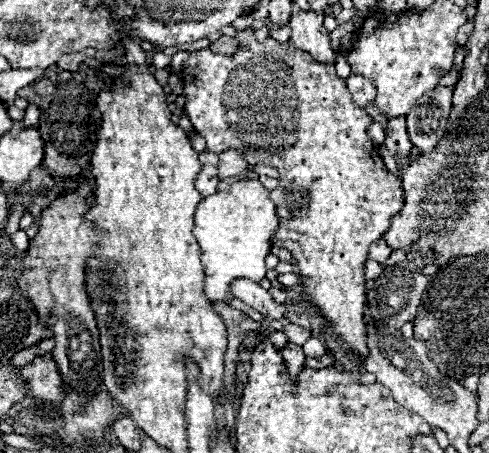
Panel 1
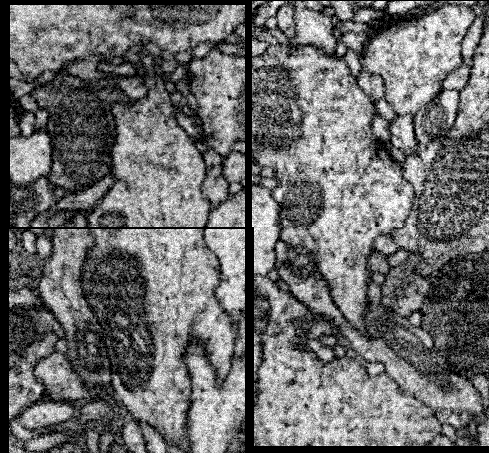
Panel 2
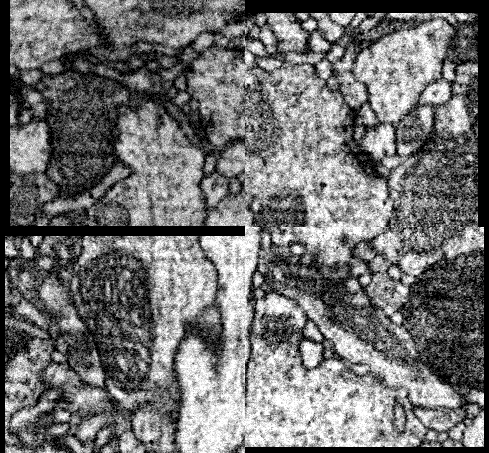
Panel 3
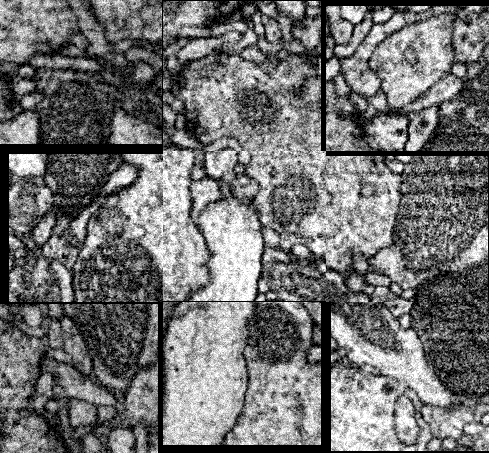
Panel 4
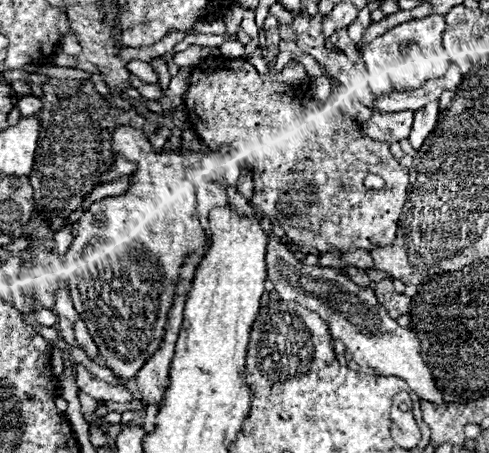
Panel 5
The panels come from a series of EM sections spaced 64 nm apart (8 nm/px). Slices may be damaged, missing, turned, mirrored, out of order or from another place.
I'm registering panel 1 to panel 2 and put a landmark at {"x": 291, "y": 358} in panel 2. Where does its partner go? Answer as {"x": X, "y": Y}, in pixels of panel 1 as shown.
{"x": 282, "y": 366}

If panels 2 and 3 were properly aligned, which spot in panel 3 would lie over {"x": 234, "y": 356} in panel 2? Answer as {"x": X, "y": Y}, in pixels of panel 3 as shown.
{"x": 229, "y": 363}

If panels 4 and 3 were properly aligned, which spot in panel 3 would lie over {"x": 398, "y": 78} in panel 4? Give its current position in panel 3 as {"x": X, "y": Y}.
{"x": 386, "y": 84}

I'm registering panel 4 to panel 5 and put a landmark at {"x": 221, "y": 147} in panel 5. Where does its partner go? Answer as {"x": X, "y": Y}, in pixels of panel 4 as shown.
{"x": 219, "y": 144}

